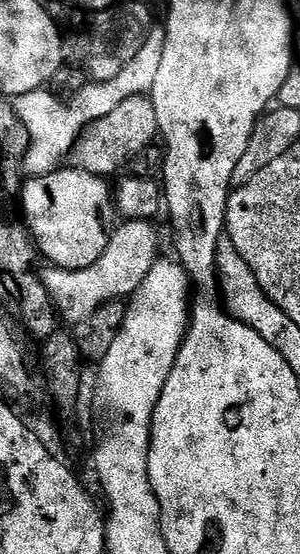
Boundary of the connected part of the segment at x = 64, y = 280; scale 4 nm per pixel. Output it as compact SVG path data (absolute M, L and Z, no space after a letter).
M125 219L122 224L122 227L112 228L107 249L103 249L103 257L99 257L95 265L74 271L64 271L63 268L52 265L40 268L41 280L45 282L45 288L49 290L57 312L66 324L82 323L100 307L128 300L137 292L139 285L143 285L147 273L151 273L151 269L159 262L154 224L147 219Z

